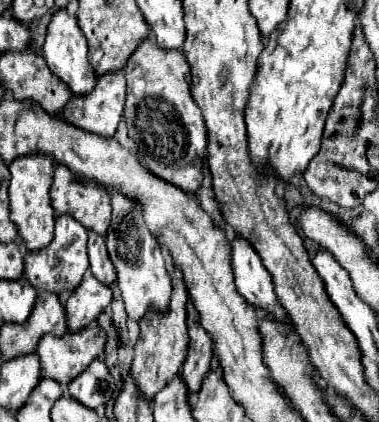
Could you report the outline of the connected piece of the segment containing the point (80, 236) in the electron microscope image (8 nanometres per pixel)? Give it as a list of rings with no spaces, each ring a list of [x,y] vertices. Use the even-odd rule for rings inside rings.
[[[58,216],[54,240],[46,248],[26,254],[26,258],[24,258],[24,278],[36,290],[50,290],[50,292],[56,292],[56,294],[74,292],[74,288],[82,282],[82,278],[88,270],[86,242],[88,242],[88,232],[86,232],[86,228],[82,228],[82,224],[78,224],[72,216]]]

